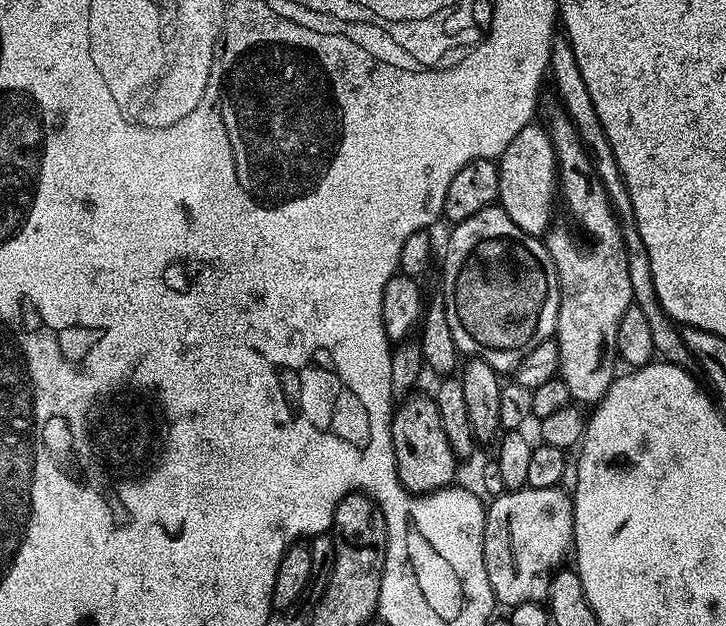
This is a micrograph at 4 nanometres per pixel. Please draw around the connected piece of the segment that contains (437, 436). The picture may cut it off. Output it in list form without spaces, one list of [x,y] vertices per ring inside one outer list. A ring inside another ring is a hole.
[[[408,394],[404,400],[395,405],[392,413],[392,445],[396,459],[396,473],[410,491],[413,493],[435,492],[439,488],[447,487],[453,483],[456,476],[458,461],[456,455],[450,450],[450,442],[446,438],[446,430],[442,426],[442,414],[438,414],[438,406],[431,395],[414,396]]]

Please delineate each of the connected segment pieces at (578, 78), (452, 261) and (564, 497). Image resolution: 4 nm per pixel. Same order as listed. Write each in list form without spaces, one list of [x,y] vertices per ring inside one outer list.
[[[556,38],[552,42],[552,59],[550,61],[550,76],[556,82],[556,88],[564,99],[564,106],[568,118],[576,127],[580,140],[587,148],[592,158],[592,166],[611,199],[612,207],[620,217],[624,230],[624,245],[628,254],[628,269],[630,270],[630,286],[632,287],[633,301],[646,314],[650,334],[654,337],[654,346],[661,361],[676,364],[679,368],[691,369],[694,361],[690,350],[684,341],[684,333],[674,323],[672,317],[666,314],[666,310],[658,300],[658,294],[654,290],[654,274],[650,272],[650,254],[646,254],[646,242],[642,242],[642,234],[636,229],[634,218],[634,206],[630,202],[630,194],[624,185],[624,175],[618,170],[618,162],[610,150],[610,142],[598,122],[598,114],[594,110],[594,102],[590,102],[590,90],[586,90],[586,82],[582,82],[582,70],[578,70],[578,62],[574,58],[574,50],[568,45],[567,39]]]
[[[499,206],[482,208],[476,214],[470,214],[461,224],[451,229],[453,232],[448,236],[448,249],[444,252],[444,309],[446,310],[446,322],[450,322],[450,334],[454,334],[454,342],[461,353],[471,357],[485,360],[490,367],[497,370],[515,369],[516,365],[524,359],[524,356],[538,342],[546,342],[556,335],[556,323],[558,322],[558,306],[560,305],[560,279],[556,273],[554,262],[548,253],[548,245],[539,236],[526,234],[526,230],[519,228]]]
[[[522,487],[505,490],[487,505],[485,566],[493,594],[501,605],[547,601],[554,573],[573,551],[572,496],[564,488]]]

